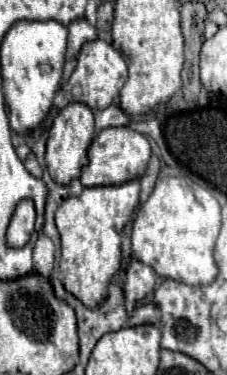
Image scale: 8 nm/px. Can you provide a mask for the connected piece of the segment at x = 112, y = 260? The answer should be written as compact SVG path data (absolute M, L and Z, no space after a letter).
M139 179L121 185L85 187L81 195L67 197L55 213L61 235L61 281L87 307L95 307L107 291L109 281L119 271L121 231L139 199Z

